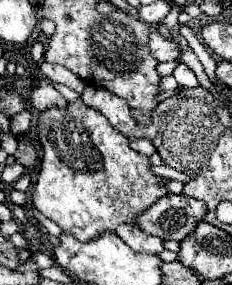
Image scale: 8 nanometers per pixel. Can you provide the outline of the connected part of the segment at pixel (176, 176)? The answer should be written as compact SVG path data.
M160 165L160 166L153 166L153 168L151 168L151 170L153 170L153 172L155 172L155 175L160 175L162 177L171 179L171 180L176 180L176 181L180 181L182 183L187 183L191 180L191 178L189 178L189 176L187 176L187 174L183 173L183 172L179 172L173 168L167 167L165 165Z

